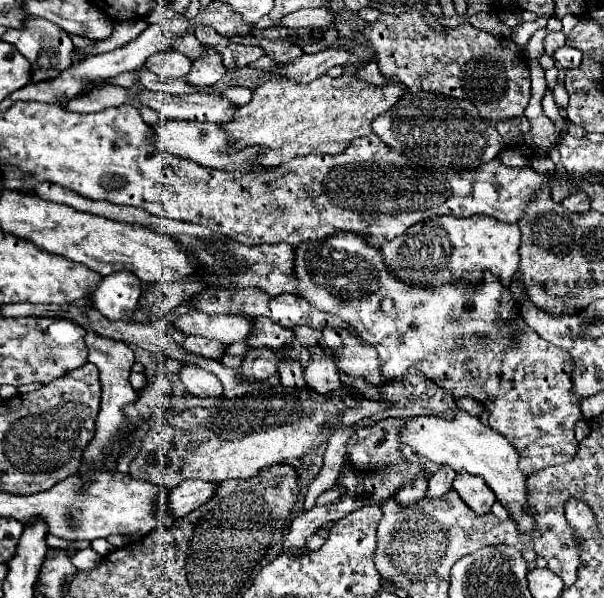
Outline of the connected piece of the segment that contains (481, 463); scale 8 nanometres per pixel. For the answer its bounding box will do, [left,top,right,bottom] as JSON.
[401,410,537,534]

